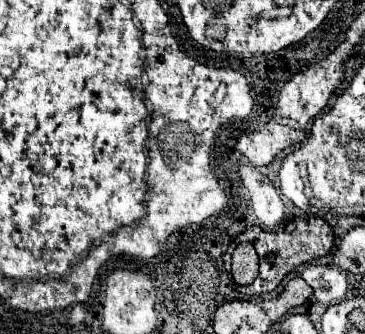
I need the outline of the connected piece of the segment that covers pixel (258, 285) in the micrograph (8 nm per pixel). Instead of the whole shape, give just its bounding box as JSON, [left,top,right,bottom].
[240,218,334,296]

